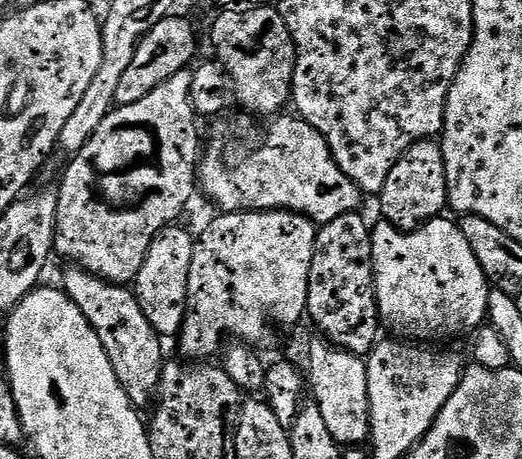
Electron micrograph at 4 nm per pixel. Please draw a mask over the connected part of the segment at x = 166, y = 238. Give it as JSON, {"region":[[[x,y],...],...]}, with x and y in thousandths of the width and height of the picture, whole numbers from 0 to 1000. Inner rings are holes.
{"region":[[[326,492],[308,497],[305,510],[289,527],[282,545],[282,562],[266,588],[259,612],[262,656],[282,684],[282,702],[310,736],[337,734],[347,721],[358,675],[358,610],[366,597],[366,562],[370,560],[372,508],[354,497]]]}

